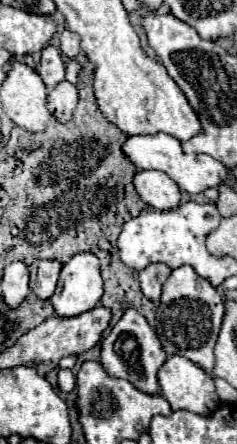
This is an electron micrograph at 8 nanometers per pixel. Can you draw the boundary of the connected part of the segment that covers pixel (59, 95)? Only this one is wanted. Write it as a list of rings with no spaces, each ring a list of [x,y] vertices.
[[[68,80],[60,82],[56,88],[48,92],[48,110],[60,122],[68,122],[78,102],[78,88]]]

